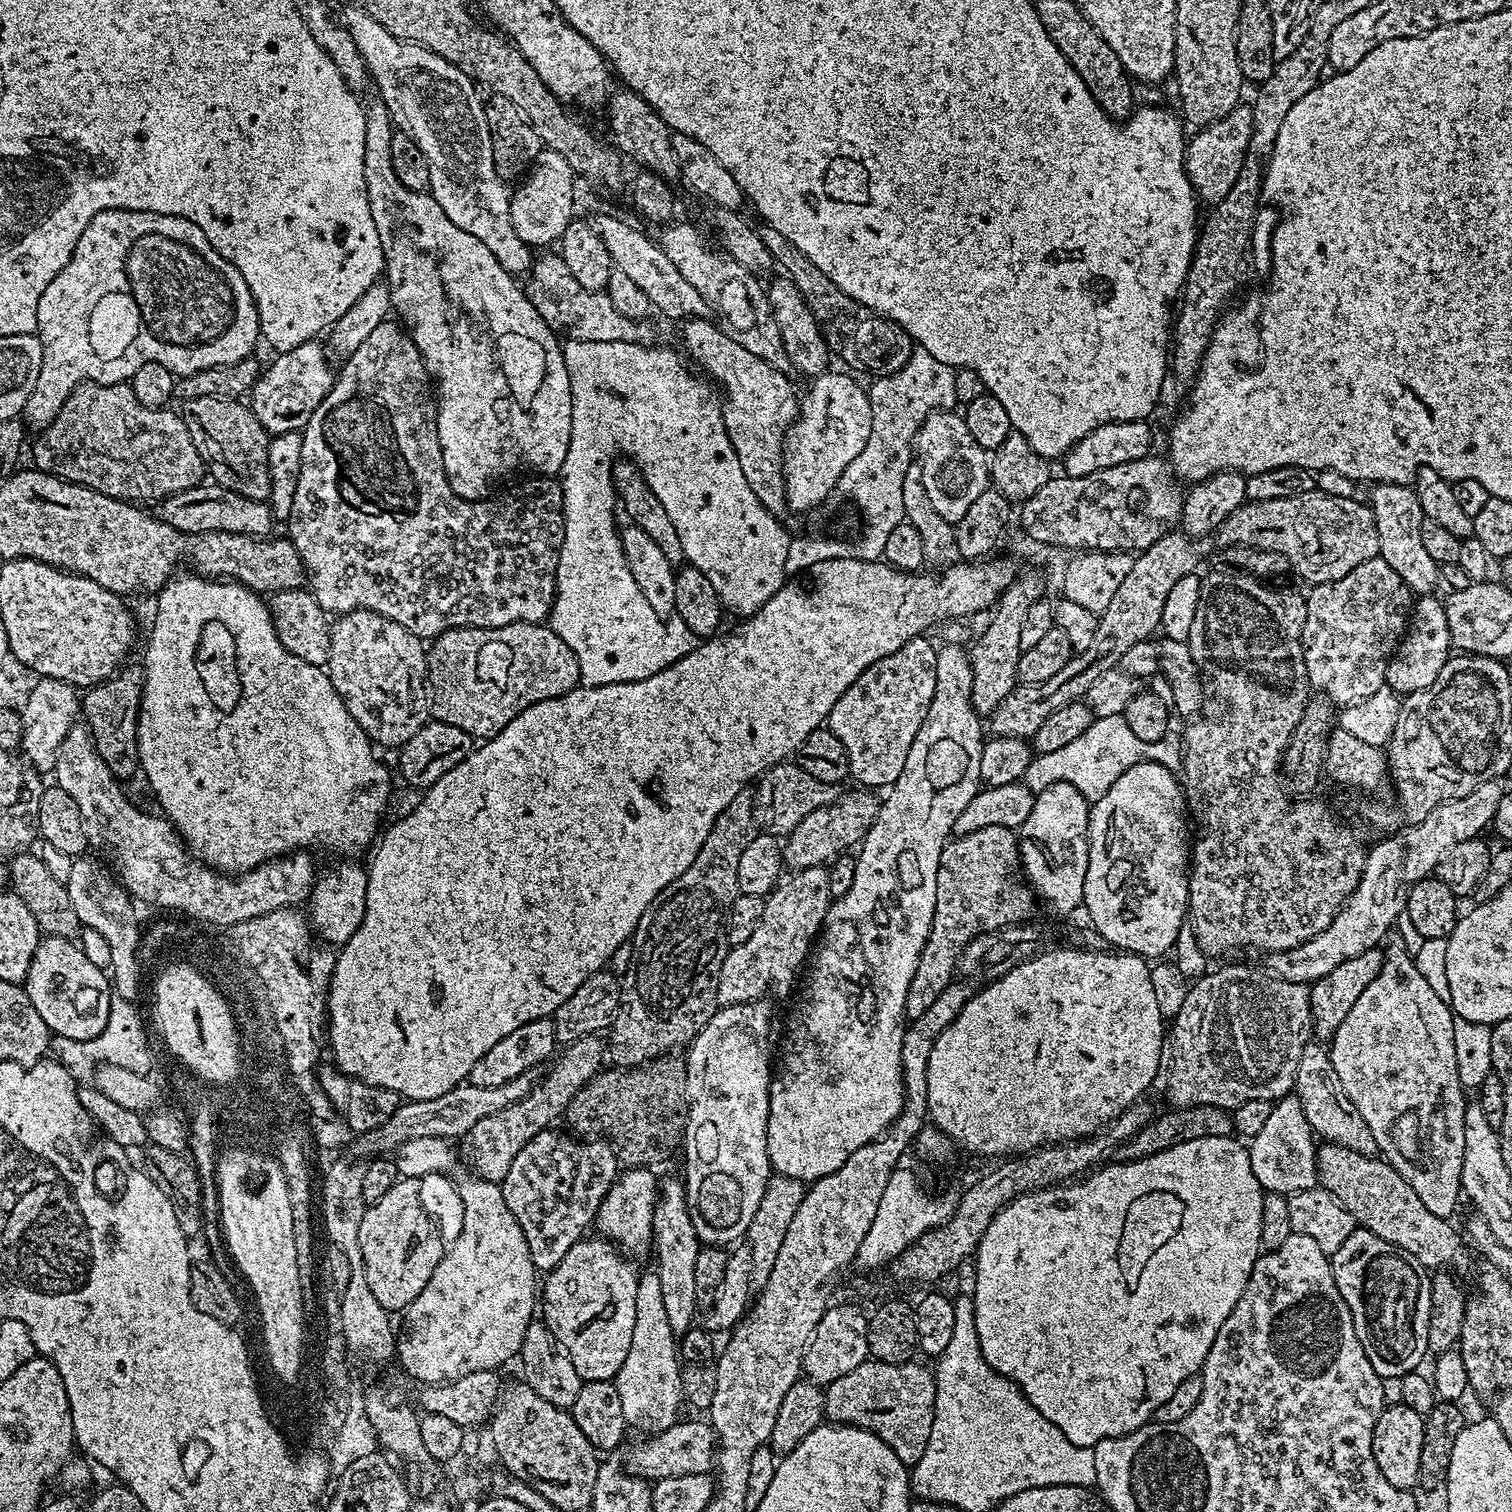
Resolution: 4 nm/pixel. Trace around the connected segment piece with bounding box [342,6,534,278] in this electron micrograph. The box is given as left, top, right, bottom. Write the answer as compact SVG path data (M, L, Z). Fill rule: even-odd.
M358 7L349 8L349 12L342 16L342 23L348 29L350 38L354 38L354 46L358 46L364 65L368 68L368 75L380 91L377 92L379 99L388 107L393 125L409 135L428 160L430 194L438 206L442 206L446 218L450 218L454 226L466 230L466 234L474 234L474 238L478 238L478 242L482 242L482 246L486 246L486 250L490 250L490 254L494 254L494 258L498 258L500 265L512 276L520 278L531 273L534 252L518 238L511 222L510 188L498 170L494 170L490 126L486 126L484 100L476 93L477 85L462 70L458 70L458 66L446 62L446 58L434 54L429 48L423 48L421 44L394 38L394 34L390 34L382 22L374 22L370 14Z

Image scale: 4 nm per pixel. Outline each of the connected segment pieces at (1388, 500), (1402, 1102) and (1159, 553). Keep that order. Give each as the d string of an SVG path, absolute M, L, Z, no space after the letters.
M1378 484L1371 489L1370 507L1374 522L1378 526L1379 559L1385 560L1406 582L1409 592L1413 594L1432 594L1438 588L1438 566L1422 543L1422 522L1425 517L1415 491L1407 484Z
M1399 930L1388 933L1382 951L1384 962L1380 973L1362 990L1358 1002L1350 1006L1350 1014L1346 1014L1342 1026L1338 1026L1331 1038L1328 1056L1334 1062L1342 1090L1350 1094L1350 1102L1358 1106L1358 1114L1370 1126L1379 1155L1400 1172L1431 1213L1447 1220L1454 1217L1456 1203L1462 1200L1460 1183L1466 1150L1466 1090L1460 1085L1454 1058L1454 1013L1447 999L1436 993L1435 986L1412 961L1408 944Z
M1173 530L1167 532L1158 542L1154 542L1149 548L1144 549L1133 559L1130 566L1130 574L1122 578L1122 586L1114 598L1110 598L1110 606L1099 613L1098 630L1094 630L1094 642L1090 642L1090 650L1077 652L1054 674L1054 678L1046 678L1041 684L1017 683L1015 690L1006 694L1002 702L992 711L990 723L992 723L991 735L1014 736L1031 738L1054 714L1054 710L1062 710L1062 706L1077 703L1081 698L1087 697L1090 686L1106 670L1117 667L1123 655L1135 643L1149 639L1159 629L1162 618L1162 605L1170 590L1182 578L1193 575L1196 569L1196 544L1195 539L1189 538L1183 531Z

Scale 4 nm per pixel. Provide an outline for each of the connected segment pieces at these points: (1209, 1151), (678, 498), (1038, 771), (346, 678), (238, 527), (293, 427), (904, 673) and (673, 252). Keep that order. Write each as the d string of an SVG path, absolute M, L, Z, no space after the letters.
M1207 1136L1194 1142L1182 1142L1182 1146L1162 1150L1162 1154L1141 1160L1105 1163L1087 1178L1016 1196L992 1219L990 1226L986 1226L986 1234L982 1234L974 1253L976 1292L971 1293L974 1326L982 1358L998 1375L1018 1385L1034 1410L1038 1410L1044 1418L1050 1418L1050 1422L1054 1422L1054 1426L1058 1426L1058 1430L1062 1430L1074 1446L1093 1449L1106 1438L1128 1436L1149 1423L1155 1417L1158 1406L1174 1395L1181 1382L1186 1382L1186 1378L1197 1375L1203 1369L1206 1354L1210 1354L1210 1346L1214 1346L1214 1338L1218 1330L1222 1330L1222 1322L1230 1318L1238 1298L1242 1298L1252 1267L1262 1252L1260 1231L1265 1191L1254 1178L1249 1149L1239 1143L1243 1144L1232 1136Z
M581 340L563 341L564 361L566 370L570 374L570 390L572 391L572 429L570 430L570 450L566 450L566 462L562 462L562 470L558 474L558 483L564 495L564 541L560 547L560 557L556 559L556 594L552 597L552 610L550 613L551 627L555 628L558 638L574 650L574 658L578 658L580 667L580 684L585 688L597 688L607 684L621 684L622 682L638 682L644 676L658 674L660 668L670 666L676 660L684 657L694 646L694 637L687 630L668 632L665 621L650 610L650 606L642 598L642 590L636 588L634 578L628 573L628 563L620 546L620 535L616 528L616 516L612 511L617 511L618 497L616 489L612 486L612 465L617 454L623 454L631 459L632 463L640 469L650 490L658 494L658 502L666 506L666 514L670 514L670 522L674 522L674 530L678 530L678 538L682 542L685 561L691 567L702 570L706 578L710 578L710 586L718 594L721 605L732 612L737 612L737 617L747 618L752 616L786 582L786 556L790 533L779 524L773 513L767 512L754 498L754 490L746 483L742 475L742 466L738 466L738 454L734 454L734 446L730 446L728 431L724 425L724 410L719 395L712 393L711 383L703 384L696 376L688 373L686 365L680 361L679 356L668 348L652 348L643 344L630 342L582 342Z
M1123 713L1118 715L1099 716L1093 719L1085 734L1067 746L1054 750L1049 754L1034 756L1026 768L1022 782L1032 793L1048 789L1058 781L1065 781L1074 786L1085 798L1087 803L1093 804L1102 798L1103 794L1130 769L1131 766L1153 761L1155 764L1168 768L1173 772L1183 767L1183 739L1181 733L1170 730L1162 739L1156 742L1145 742L1137 738L1126 723Z
M365 608L353 612L345 612L340 620L331 625L332 637L330 638L330 654L326 671L332 679L334 690L344 700L346 710L362 726L362 730L370 738L375 737L375 732L400 732L401 741L414 738L423 724L430 719L430 692L426 687L428 675L428 658L426 655L425 641L419 636L410 634L406 626L398 626L390 618Z
M204 482L198 488L168 496L165 500L159 501L158 508L158 518L174 526L177 532L225 532L261 538L273 535L274 517L271 507L265 501L242 498L242 494L226 490L215 482Z
M319 339L307 340L302 346L294 346L294 350L279 353L276 361L261 371L250 393L250 407L269 437L300 432L307 426L308 419L332 388L334 368L332 372L327 355L329 353Z
M916 636L906 646L886 654L853 682L850 690L834 702L826 727L846 746L848 775L868 790L887 789L902 774L906 754L914 746L914 734L930 710L936 685L937 645L924 636Z
M669 222L659 229L658 243L660 249L678 266L682 278L706 298L709 309L716 312L715 319L721 332L725 332L738 346L750 350L750 354L762 358L769 366L778 372L787 373L790 365L788 355L782 346L782 334L778 334L778 322L774 322L772 307L768 301L765 285L760 285L761 277L754 272L748 272L746 266L734 262L734 258L723 250L711 248L700 237L700 232L692 224L676 224Z

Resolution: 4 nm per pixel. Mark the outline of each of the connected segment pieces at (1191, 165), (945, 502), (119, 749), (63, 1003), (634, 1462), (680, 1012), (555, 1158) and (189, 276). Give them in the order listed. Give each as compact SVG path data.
M1247 103L1237 104L1230 114L1218 118L1213 124L1205 124L1193 131L1184 149L1184 169L1190 178L1192 188L1201 201L1215 206L1226 198L1230 186L1238 182L1238 174L1244 165L1244 154L1250 146L1252 133L1252 110Z
M956 410L931 412L922 422L914 441L914 456L922 470L922 486L930 497L934 510L942 514L953 526L970 510L974 498L982 494L990 484L990 460L986 449L978 446L966 430L963 415Z
M121 670L115 676L85 691L82 696L82 716L92 737L94 746L110 766L113 776L137 775L138 772L138 737L136 725L140 722L140 697L144 695L144 673Z
M44 936L34 950L22 987L30 1002L34 1002L34 1010L42 1014L42 1022L46 1022L49 1033L71 1040L89 1040L106 1030L114 999L113 985L105 969L95 964L75 939Z
M703 1419L673 1422L657 1434L653 1440L640 1444L628 1456L627 1471L633 1477L649 1482L678 1478L686 1474L709 1473L714 1466L718 1437Z
M739 803L729 804L710 826L702 850L686 866L684 873L670 886L656 895L654 902L642 914L636 931L632 933L633 957L628 968L622 972L620 985L620 1005L610 1029L610 1060L617 1069L634 1068L676 1047L691 1044L692 1039L703 1030L706 1022L718 1010L716 991L722 962L730 947L724 933L724 919L738 895L738 858L746 850L754 821L747 811L739 808Z
M545 1130L538 1133L534 1138L530 1138L530 1142L526 1142L526 1146L522 1146L522 1150L518 1150L518 1154L514 1154L514 1162L510 1162L510 1170L506 1170L503 1180L499 1181L502 1190L502 1198L506 1200L506 1206L510 1210L510 1214L514 1216L518 1222L518 1226L522 1228L522 1234L526 1236L526 1246L530 1246L530 1258L534 1262L534 1266L541 1273L547 1274L558 1266L558 1262L562 1262L562 1258L566 1258L566 1250L570 1250L570 1246L574 1246L576 1241L585 1235L584 1232L593 1223L597 1209L604 1201L604 1196L608 1193L608 1188L612 1185L613 1180L618 1175L618 1161L615 1151L607 1139L604 1138L571 1138L567 1140L564 1136L559 1136L553 1130Z
M107 208L102 210L102 214L94 214L94 218L90 218L86 230L82 230L82 238L78 238L78 242L74 246L70 262L66 266L62 266L62 270L58 270L58 274L54 274L54 282L50 282L50 286L46 286L46 290L42 290L42 298L38 298L36 332L42 342L42 370L38 370L38 382L34 382L34 390L22 413L25 425L29 429L36 428L35 430L42 430L46 426L50 426L50 422L54 422L54 418L62 410L66 398L70 398L70 394L79 384L89 382L122 384L131 381L133 374L140 367L146 366L146 362L158 362L162 366L166 366L166 370L170 370L172 375L177 378L198 374L198 370L226 366L239 360L249 359L255 353L252 351L256 348L256 340L258 344L261 339L260 314L256 308L256 302L252 298L250 286L246 286L235 263L222 258L222 254L218 254L218 250L214 250L214 246L210 246L206 234L202 234L202 230L198 230L198 226L194 226L194 222L184 220L180 216L167 216L157 212L127 212L125 208Z

